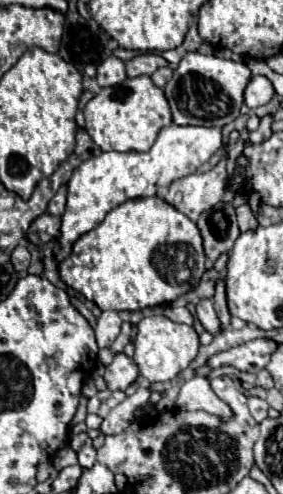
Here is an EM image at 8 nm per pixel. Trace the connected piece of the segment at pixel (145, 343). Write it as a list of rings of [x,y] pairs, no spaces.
[[[153,315],[145,317],[137,323],[137,335],[135,335],[135,353],[133,361],[139,367],[139,373],[149,381],[171,381],[175,379],[183,369],[189,367],[189,363],[195,359],[199,349],[199,335],[191,325],[173,323],[165,315]]]

